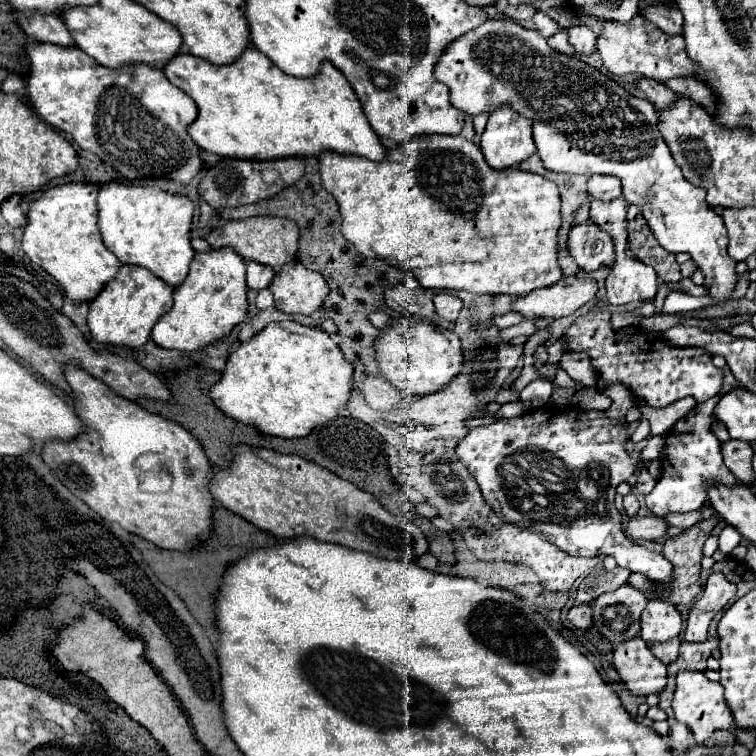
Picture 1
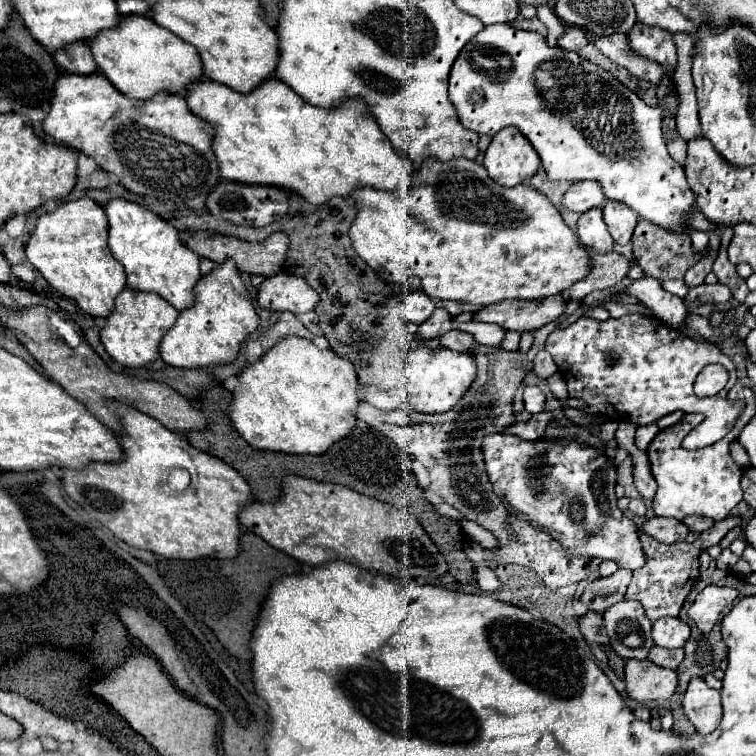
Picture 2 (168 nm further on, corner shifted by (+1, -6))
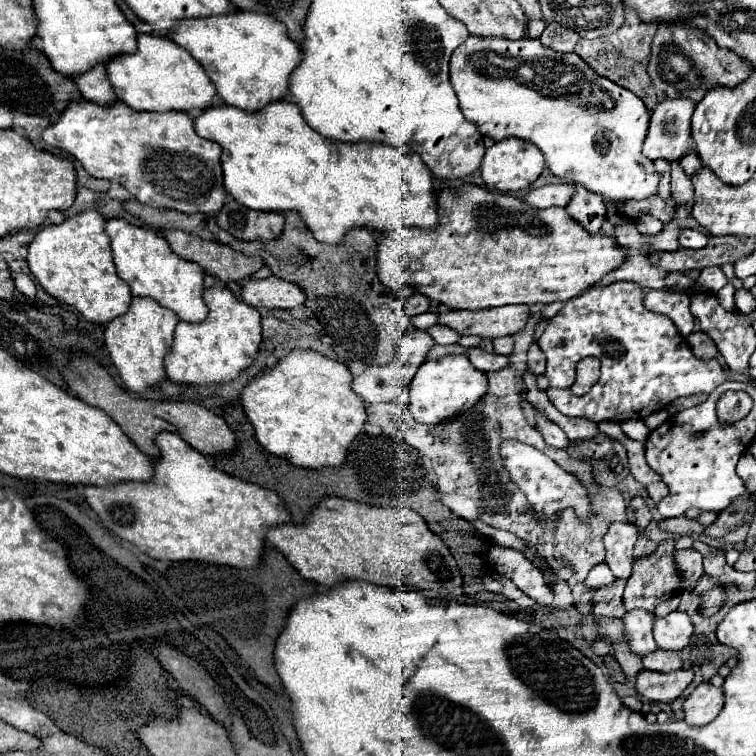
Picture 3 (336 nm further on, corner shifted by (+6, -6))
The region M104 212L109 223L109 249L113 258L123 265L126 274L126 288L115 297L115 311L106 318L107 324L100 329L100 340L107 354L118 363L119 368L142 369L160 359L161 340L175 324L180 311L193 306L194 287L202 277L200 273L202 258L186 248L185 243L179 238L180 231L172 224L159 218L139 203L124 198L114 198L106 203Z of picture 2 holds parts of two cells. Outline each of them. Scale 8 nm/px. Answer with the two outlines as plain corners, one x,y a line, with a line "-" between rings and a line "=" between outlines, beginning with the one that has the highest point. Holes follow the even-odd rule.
114,198
106,203
104,212
109,223
109,249
113,258
123,265
126,274
126,287
131,288
131,290
159,294
177,311
191,308
195,302
194,287
202,277
200,273
200,260
202,258
186,248
185,243
179,238
180,231
174,228
172,224
156,216
152,211
150,212
148,208
124,198
=
125,288
120,294
115,297
115,311
106,318
105,326
100,329
100,340
103,343
103,347
107,354
113,361
118,363
119,368
129,369
142,369
151,363
154,363
160,359
159,345
165,334
175,324
177,317
179,317
180,311
171,306
169,302
161,298
159,294
154,292
141,292
139,290
131,290
131,288

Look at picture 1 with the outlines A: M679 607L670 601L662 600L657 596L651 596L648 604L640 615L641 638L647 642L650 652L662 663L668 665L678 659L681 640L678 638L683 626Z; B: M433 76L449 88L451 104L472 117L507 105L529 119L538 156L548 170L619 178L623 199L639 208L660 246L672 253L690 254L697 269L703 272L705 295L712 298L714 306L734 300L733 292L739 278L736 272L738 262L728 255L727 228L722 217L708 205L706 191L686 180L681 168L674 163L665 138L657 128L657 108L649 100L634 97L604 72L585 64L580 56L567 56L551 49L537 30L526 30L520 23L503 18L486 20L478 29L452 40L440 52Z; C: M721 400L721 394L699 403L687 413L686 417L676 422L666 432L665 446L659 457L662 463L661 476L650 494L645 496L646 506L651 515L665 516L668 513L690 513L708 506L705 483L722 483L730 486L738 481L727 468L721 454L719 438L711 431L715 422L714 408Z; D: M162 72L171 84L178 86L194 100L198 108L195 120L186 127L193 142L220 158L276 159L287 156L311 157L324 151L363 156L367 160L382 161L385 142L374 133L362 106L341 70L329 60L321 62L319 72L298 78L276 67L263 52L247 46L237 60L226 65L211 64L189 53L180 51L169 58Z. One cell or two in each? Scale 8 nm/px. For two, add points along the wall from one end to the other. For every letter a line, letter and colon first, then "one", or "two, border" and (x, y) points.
A: two, border (677, 637), (674, 636), (663, 641), (647, 642)
B: one
C: one
D: one

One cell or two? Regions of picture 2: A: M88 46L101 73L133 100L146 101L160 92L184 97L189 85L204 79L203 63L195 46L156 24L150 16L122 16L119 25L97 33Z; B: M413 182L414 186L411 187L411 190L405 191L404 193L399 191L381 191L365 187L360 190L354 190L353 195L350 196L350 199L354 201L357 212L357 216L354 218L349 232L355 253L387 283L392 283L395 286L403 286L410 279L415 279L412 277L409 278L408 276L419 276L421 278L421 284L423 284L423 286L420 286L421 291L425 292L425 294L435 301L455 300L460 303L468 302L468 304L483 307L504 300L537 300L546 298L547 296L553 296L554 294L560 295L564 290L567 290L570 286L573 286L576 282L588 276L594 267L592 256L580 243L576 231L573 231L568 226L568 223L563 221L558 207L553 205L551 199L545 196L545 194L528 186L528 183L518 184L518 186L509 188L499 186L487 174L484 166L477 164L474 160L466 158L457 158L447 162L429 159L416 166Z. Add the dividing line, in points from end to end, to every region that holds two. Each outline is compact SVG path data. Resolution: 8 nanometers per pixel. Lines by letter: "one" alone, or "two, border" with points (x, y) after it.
A: one
B: one

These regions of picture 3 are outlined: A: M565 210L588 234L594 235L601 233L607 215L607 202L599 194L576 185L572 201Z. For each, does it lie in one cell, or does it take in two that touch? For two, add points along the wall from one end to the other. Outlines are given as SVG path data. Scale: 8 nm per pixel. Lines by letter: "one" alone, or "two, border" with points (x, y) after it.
A: one

